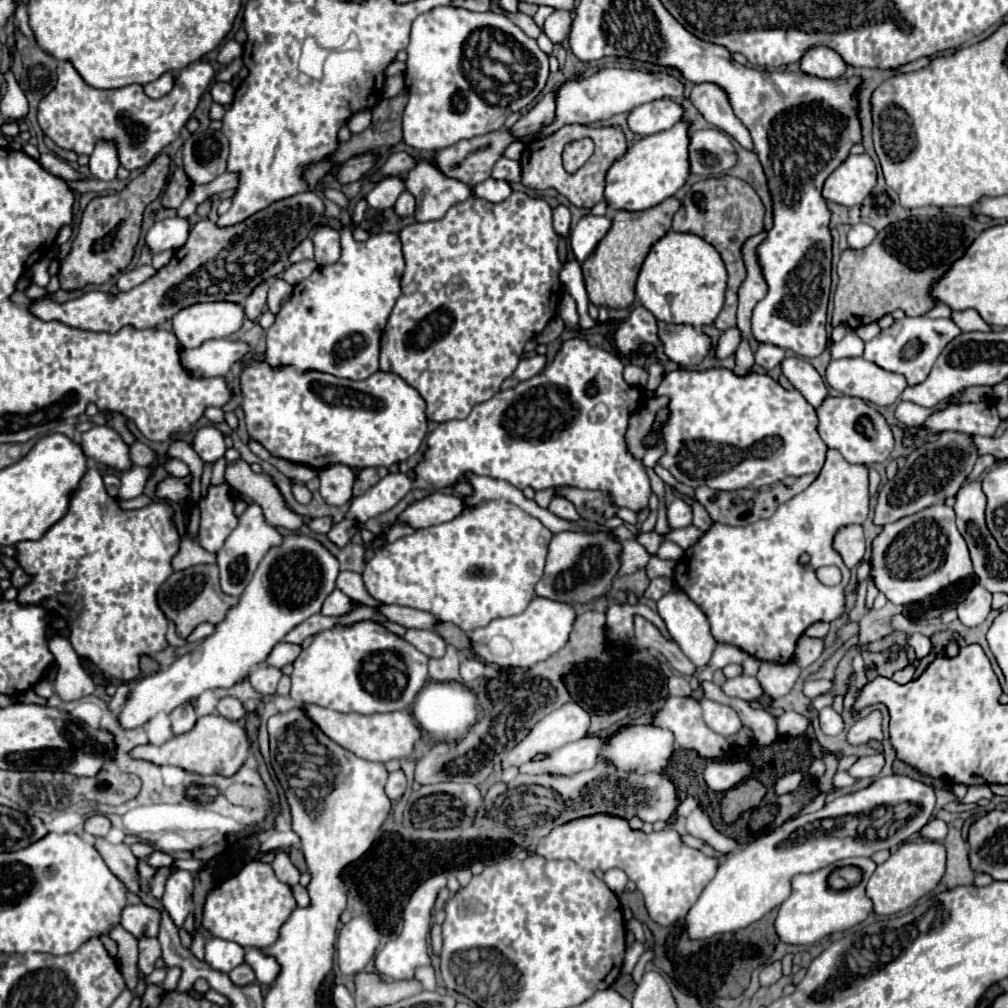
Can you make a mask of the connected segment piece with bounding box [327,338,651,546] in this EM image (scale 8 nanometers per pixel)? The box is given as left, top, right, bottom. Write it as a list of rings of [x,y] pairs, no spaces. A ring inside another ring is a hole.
[[[569,338],[539,376],[511,390],[497,392],[487,402],[475,404],[463,420],[441,422],[427,438],[423,460],[413,468],[415,478],[403,472],[387,474],[353,500],[345,520],[335,524],[327,536],[337,546],[345,546],[359,532],[359,524],[393,508],[409,490],[453,488],[465,482],[465,474],[469,472],[507,480],[519,490],[527,486],[535,492],[555,486],[599,490],[609,494],[611,502],[619,508],[629,508],[639,514],[647,508],[651,484],[643,462],[629,452],[625,434],[631,414],[643,404],[645,392],[625,382],[623,362],[615,354],[593,348],[585,338]],[[591,380],[599,386],[599,394],[593,398],[585,394],[585,386]],[[529,418],[543,420],[537,420],[539,424],[529,432]]]

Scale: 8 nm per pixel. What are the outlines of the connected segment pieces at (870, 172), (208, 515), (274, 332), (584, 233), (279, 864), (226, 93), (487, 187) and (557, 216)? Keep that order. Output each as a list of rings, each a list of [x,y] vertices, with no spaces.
[[[867,154],[849,156],[823,186],[823,198],[841,206],[861,204],[873,190],[877,180],[875,164]]]
[[[211,486],[207,496],[199,500],[201,506],[201,526],[199,538],[201,546],[209,552],[217,552],[231,530],[237,526],[233,514],[233,500],[229,496],[229,486]]]
[[[341,228],[341,258],[331,266],[319,266],[309,278],[295,284],[293,296],[277,314],[275,324],[267,330],[267,364],[271,368],[297,366],[299,372],[315,370],[337,378],[363,380],[379,370],[379,340],[385,322],[401,294],[399,282],[405,270],[401,242],[397,234],[375,234],[367,242],[351,238],[351,228]]]
[[[593,214],[583,216],[573,228],[569,238],[575,258],[579,262],[585,262],[593,254],[595,246],[601,242],[601,238],[607,234],[609,228],[611,228],[611,218],[607,216],[593,216]]]
[[[279,852],[279,854],[275,856],[273,870],[275,870],[277,878],[279,878],[281,882],[289,884],[289,886],[293,886],[293,884],[299,882],[299,872],[295,870],[295,866],[291,864],[291,860],[289,860],[289,856],[287,856],[285,852]]]
[[[215,82],[215,84],[211,86],[213,102],[223,104],[223,106],[227,106],[227,104],[233,102],[233,92],[235,92],[235,90],[233,90],[231,84],[219,84],[219,82]]]
[[[487,178],[483,182],[479,182],[475,188],[473,188],[473,194],[475,198],[479,198],[481,202],[491,202],[491,204],[497,204],[497,202],[503,202],[509,194],[511,194],[511,186],[503,180],[495,180],[495,178]]]
[[[557,206],[553,210],[553,228],[559,236],[567,238],[569,230],[571,230],[571,212],[567,206]]]

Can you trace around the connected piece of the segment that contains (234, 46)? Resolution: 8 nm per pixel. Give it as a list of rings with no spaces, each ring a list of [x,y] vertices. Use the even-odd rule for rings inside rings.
[[[229,40],[223,48],[221,48],[221,52],[219,52],[219,64],[229,64],[231,60],[235,60],[235,58],[239,58],[243,54],[243,46],[239,44],[239,42],[235,42],[235,40]]]

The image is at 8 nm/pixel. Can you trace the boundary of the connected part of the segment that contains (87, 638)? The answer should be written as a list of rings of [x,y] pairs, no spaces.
[[[89,468],[87,474],[83,476],[79,488],[73,492],[71,496],[71,506],[69,506],[69,512],[57,522],[53,524],[39,540],[27,540],[27,542],[19,542],[15,548],[17,548],[17,560],[19,564],[23,566],[23,570],[27,574],[33,576],[33,580],[19,590],[19,602],[21,604],[45,604],[47,610],[57,610],[69,624],[69,630],[71,630],[71,644],[75,648],[75,652],[83,658],[89,658],[95,666],[99,666],[99,670],[107,676],[107,678],[113,678],[113,680],[121,680],[121,682],[131,682],[139,676],[139,656],[141,654],[147,654],[147,656],[153,656],[161,650],[167,648],[167,640],[165,640],[165,632],[167,632],[167,616],[159,610],[159,604],[157,604],[157,592],[159,592],[159,586],[163,586],[163,582],[173,574],[173,568],[171,568],[171,560],[173,556],[179,552],[179,544],[181,544],[181,536],[177,532],[177,524],[175,524],[175,508],[169,504],[169,502],[153,502],[141,510],[123,510],[119,506],[119,500],[109,496],[105,492],[105,486],[103,486],[103,478],[99,474],[97,468]]]

